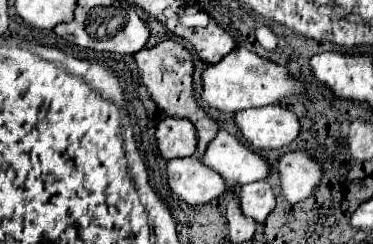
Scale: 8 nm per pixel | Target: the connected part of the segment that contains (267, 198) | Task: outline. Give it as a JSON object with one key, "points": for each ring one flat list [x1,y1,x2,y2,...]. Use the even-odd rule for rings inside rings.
{"points":[[255,181,249,185,229,187,227,193,239,197,239,205,245,217,251,217,257,223,263,223,265,217,275,207,275,193,267,181]]}

